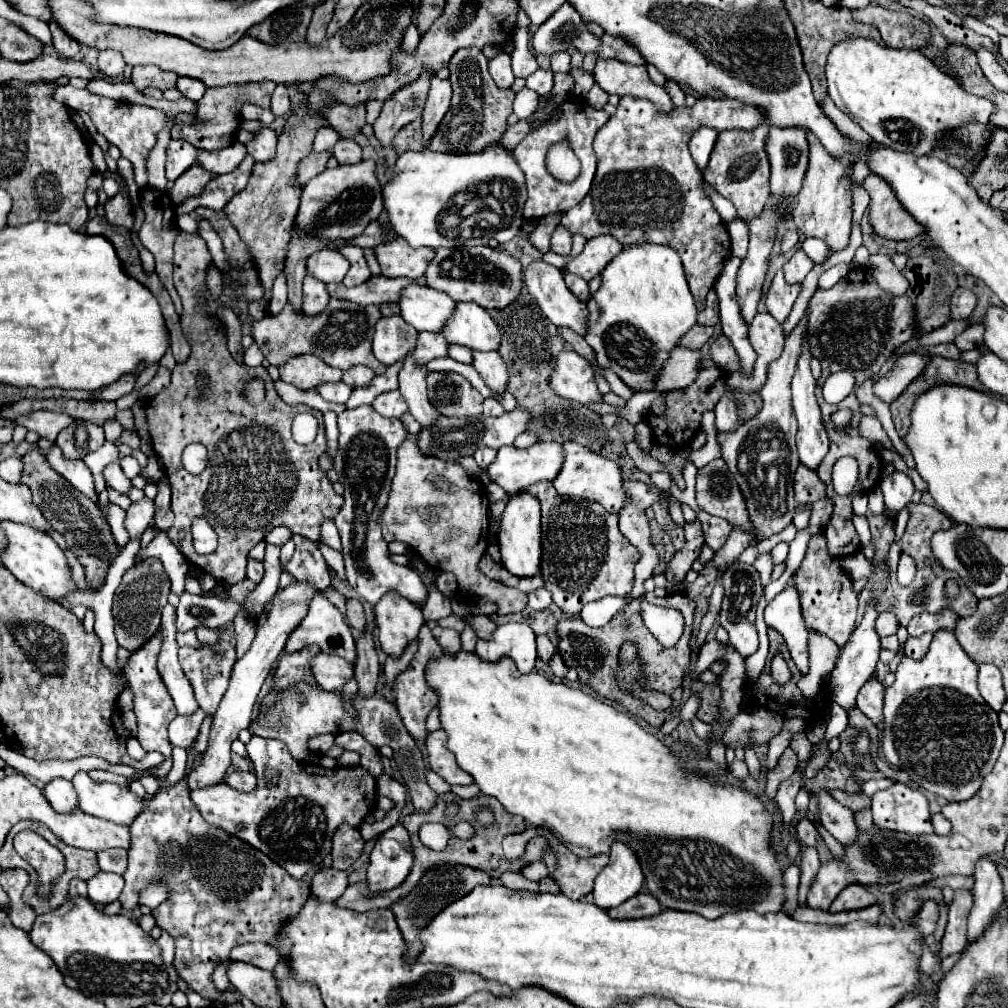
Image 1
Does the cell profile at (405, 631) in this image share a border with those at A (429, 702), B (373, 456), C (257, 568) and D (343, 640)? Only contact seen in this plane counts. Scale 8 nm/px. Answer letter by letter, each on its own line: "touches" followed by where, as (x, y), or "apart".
A: touches (419, 631)
B: touches (397, 594)
C: apart
D: apart

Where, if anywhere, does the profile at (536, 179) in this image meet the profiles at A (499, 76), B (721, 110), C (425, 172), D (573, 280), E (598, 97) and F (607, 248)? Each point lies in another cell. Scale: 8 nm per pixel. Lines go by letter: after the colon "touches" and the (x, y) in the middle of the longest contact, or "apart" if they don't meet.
A: apart
B: touches (596, 167)
C: touches (524, 182)
D: apart
E: touches (591, 105)
F: apart

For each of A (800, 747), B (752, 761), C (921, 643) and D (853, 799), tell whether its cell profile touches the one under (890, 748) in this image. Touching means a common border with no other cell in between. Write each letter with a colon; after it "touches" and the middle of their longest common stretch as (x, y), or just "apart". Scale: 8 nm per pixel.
A: apart
B: apart
C: touches (926, 652)
D: apart

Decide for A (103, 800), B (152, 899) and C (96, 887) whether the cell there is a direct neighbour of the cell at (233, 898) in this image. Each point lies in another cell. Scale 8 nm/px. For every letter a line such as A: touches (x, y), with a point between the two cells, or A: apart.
A: touches (137, 815)
B: touches (147, 885)
C: touches (123, 886)

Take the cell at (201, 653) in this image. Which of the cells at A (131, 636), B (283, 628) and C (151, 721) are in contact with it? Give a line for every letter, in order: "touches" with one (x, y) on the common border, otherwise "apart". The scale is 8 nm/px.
A: apart
B: touches (227, 687)
C: apart

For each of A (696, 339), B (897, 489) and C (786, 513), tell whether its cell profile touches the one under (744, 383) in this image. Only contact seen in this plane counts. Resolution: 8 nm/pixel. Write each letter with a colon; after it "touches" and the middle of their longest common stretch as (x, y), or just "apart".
A: apart
B: apart
C: touches (770, 364)

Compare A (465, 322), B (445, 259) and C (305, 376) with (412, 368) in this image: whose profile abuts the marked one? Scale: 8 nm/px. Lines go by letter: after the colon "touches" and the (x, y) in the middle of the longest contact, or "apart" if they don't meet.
A: apart
B: apart
C: apart

